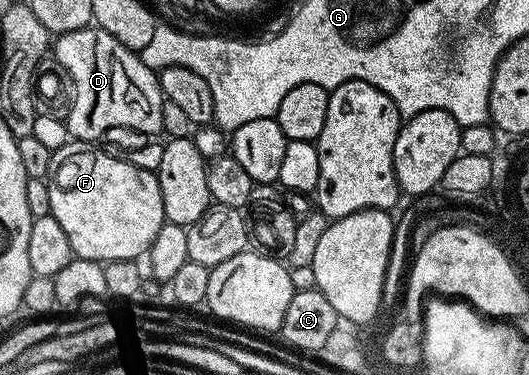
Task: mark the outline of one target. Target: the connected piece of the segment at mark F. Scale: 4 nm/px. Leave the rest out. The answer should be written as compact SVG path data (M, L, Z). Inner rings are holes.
M69 141L64 147L52 152L52 174L47 180L52 216L58 225L62 225L62 229L66 229L75 258L136 260L140 254L149 250L155 235L166 222L159 178L151 171L138 169L127 158L107 155L96 147L99 146Z

